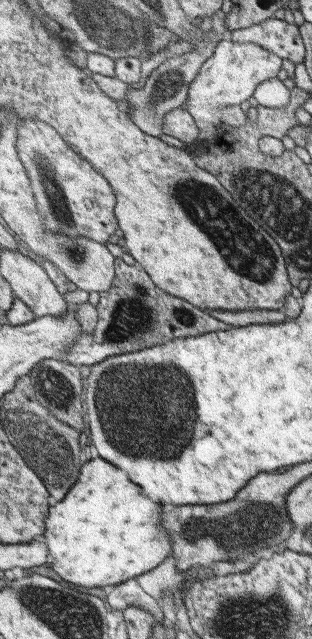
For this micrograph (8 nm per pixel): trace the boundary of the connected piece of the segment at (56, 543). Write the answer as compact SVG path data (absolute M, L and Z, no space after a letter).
M100 457L90 458L82 465L78 481L66 495L66 499L52 505L46 517L46 533L42 536L50 548L50 565L65 581L84 588L108 588L110 585L133 579L154 569L170 557L170 534L158 528L160 506L140 492L140 486L132 484L113 463Z

